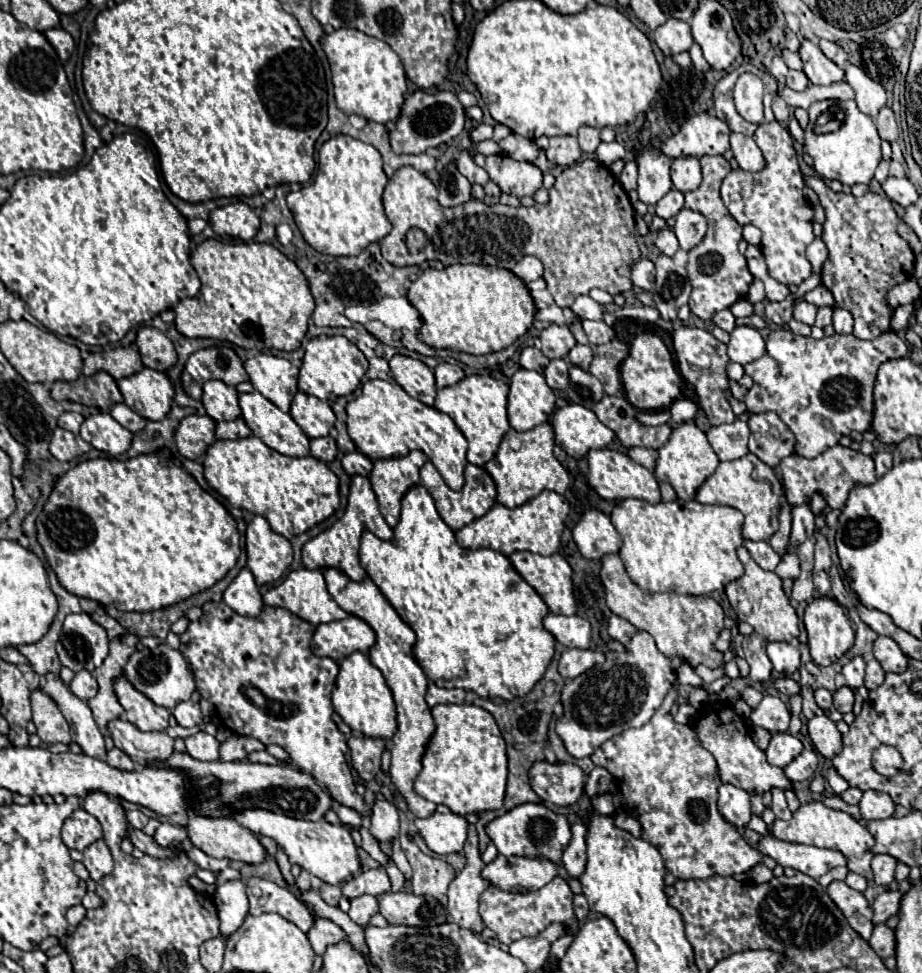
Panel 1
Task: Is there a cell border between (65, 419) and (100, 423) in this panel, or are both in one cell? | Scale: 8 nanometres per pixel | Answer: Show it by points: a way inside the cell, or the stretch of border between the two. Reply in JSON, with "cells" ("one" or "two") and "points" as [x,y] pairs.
{"cells":"two","points":[[80,435],[81,426],[83,425],[83,422],[86,420],[86,418]]}

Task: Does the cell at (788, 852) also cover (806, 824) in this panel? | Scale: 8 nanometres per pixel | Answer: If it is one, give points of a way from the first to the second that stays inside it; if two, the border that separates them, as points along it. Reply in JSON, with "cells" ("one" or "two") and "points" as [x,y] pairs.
{"cells":"two","points":[[770,833],[782,841],[839,851],[843,856],[846,856],[846,866]]}

